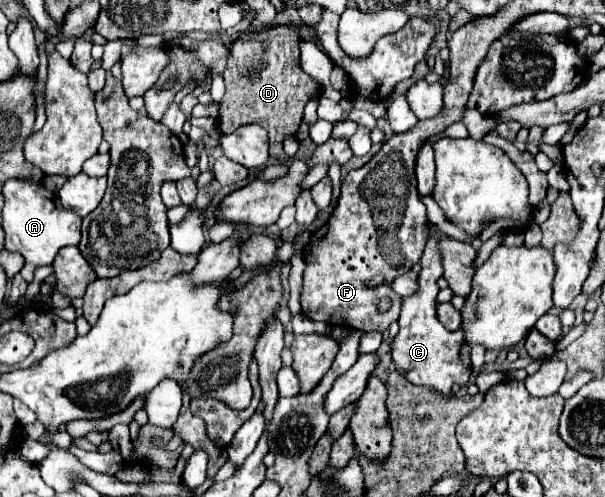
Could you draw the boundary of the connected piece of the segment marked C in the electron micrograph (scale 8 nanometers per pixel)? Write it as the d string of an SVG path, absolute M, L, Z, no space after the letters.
M428 240L426 250L422 254L422 270L418 276L418 292L416 296L408 296L402 300L402 310L398 318L398 334L392 342L392 360L396 370L412 384L430 386L444 396L452 396L452 386L468 384L472 376L470 368L470 348L460 348L464 342L464 332L446 330L436 316L436 296L438 296L438 278L442 276L440 252L436 240Z

